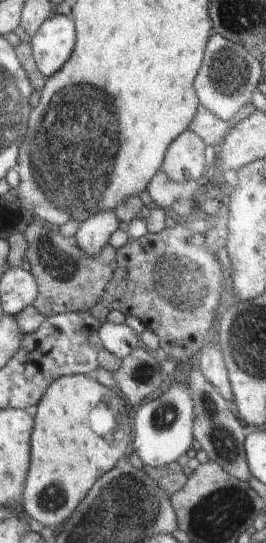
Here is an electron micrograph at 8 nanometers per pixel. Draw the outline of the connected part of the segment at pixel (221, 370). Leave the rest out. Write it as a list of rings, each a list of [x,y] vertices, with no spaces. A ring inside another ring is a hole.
[[[208,343],[208,345],[202,347],[202,353],[198,355],[198,359],[200,359],[198,367],[200,367],[206,381],[233,406],[232,386],[222,355],[222,351],[218,349],[218,346]]]

